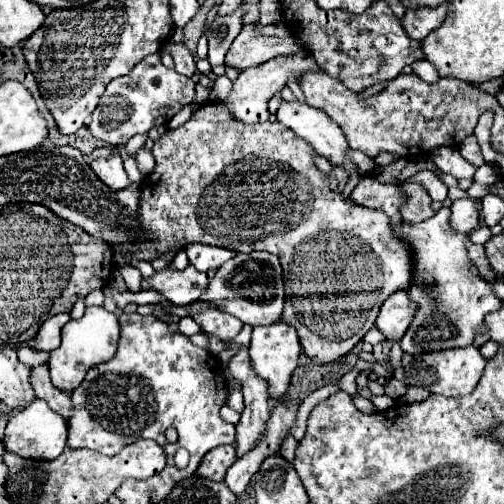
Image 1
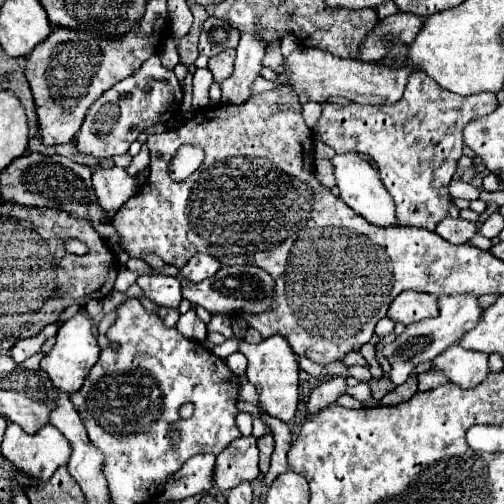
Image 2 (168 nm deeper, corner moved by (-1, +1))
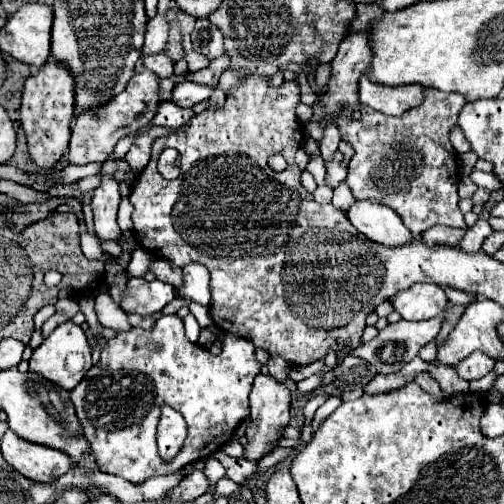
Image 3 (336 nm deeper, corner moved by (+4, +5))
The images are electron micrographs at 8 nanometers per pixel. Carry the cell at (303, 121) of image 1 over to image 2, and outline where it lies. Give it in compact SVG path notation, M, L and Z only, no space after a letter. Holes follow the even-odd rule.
M358 153L334 155L332 163L334 163L334 175L336 175L336 181L338 181L340 197L344 199L344 203L348 207L358 211L358 215L362 215L364 219L368 219L376 227L394 227L394 225L398 225L394 201L390 199L390 193L382 185L378 171L370 163L358 159Z

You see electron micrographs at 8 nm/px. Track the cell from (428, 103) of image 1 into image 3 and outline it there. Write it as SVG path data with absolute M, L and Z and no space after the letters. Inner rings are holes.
M425 87L421 105L399 117L389 117L361 105L361 115L355 119L353 111L343 107L335 115L335 125L341 133L341 141L355 149L349 163L349 175L345 179L353 191L353 197L373 199L373 203L393 207L413 237L421 237L421 233L433 225L465 229L467 225L457 205L457 153L449 139L451 129L457 125L457 115L465 103L467 101L461 93L445 93Z

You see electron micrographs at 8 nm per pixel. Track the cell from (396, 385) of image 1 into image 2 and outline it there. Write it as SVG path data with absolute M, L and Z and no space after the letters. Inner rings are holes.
M380 377L380 379L370 379L368 387L370 387L374 399L382 399L390 389L394 389L394 383L388 377Z

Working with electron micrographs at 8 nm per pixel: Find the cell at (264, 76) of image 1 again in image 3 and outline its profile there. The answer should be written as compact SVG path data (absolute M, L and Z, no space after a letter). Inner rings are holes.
M361 73L359 77L359 103L369 105L385 115L401 115L409 107L417 107L421 103L423 87L421 85L399 85L389 87L381 83L373 83L369 73Z

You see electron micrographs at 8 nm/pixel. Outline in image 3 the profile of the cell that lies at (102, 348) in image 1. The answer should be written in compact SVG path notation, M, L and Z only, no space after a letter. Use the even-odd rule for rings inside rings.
M65 321L61 323L31 355L29 359L29 371L43 375L45 379L57 383L59 387L71 391L81 379L83 375L89 371L91 367L91 347L85 339L85 333L79 325L75 325L73 321Z

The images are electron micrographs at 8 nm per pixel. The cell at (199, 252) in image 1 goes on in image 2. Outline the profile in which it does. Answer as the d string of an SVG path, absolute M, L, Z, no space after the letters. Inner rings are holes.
M198 253L198 255L194 255L194 257L188 261L188 265L182 269L182 273L184 273L190 281L198 283L198 281L204 281L204 279L208 279L210 275L214 275L218 269L220 269L220 263L218 263L212 255Z

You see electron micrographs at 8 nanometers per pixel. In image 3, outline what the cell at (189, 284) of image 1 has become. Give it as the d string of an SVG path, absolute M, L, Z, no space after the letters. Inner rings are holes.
M131 277L127 281L125 297L121 307L125 311L135 311L143 317L161 311L167 303L175 299L175 289L169 283L163 283L159 279L145 281L143 277Z

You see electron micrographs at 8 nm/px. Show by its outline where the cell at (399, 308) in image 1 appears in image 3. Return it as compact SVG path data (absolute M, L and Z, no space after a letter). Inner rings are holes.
M415 283L409 289L399 291L389 301L393 303L393 309L409 321L421 321L439 315L449 303L445 291L429 283Z

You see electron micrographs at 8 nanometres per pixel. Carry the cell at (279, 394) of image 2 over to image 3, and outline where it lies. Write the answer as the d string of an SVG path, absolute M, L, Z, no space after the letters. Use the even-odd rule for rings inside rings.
M259 373L253 381L253 389L251 389L251 427L245 431L249 443L245 447L245 457L247 459L261 459L269 453L269 445L275 443L279 439L277 429L285 427L289 421L289 407L291 407L291 391L287 389L285 383L277 381L271 375L263 375Z

